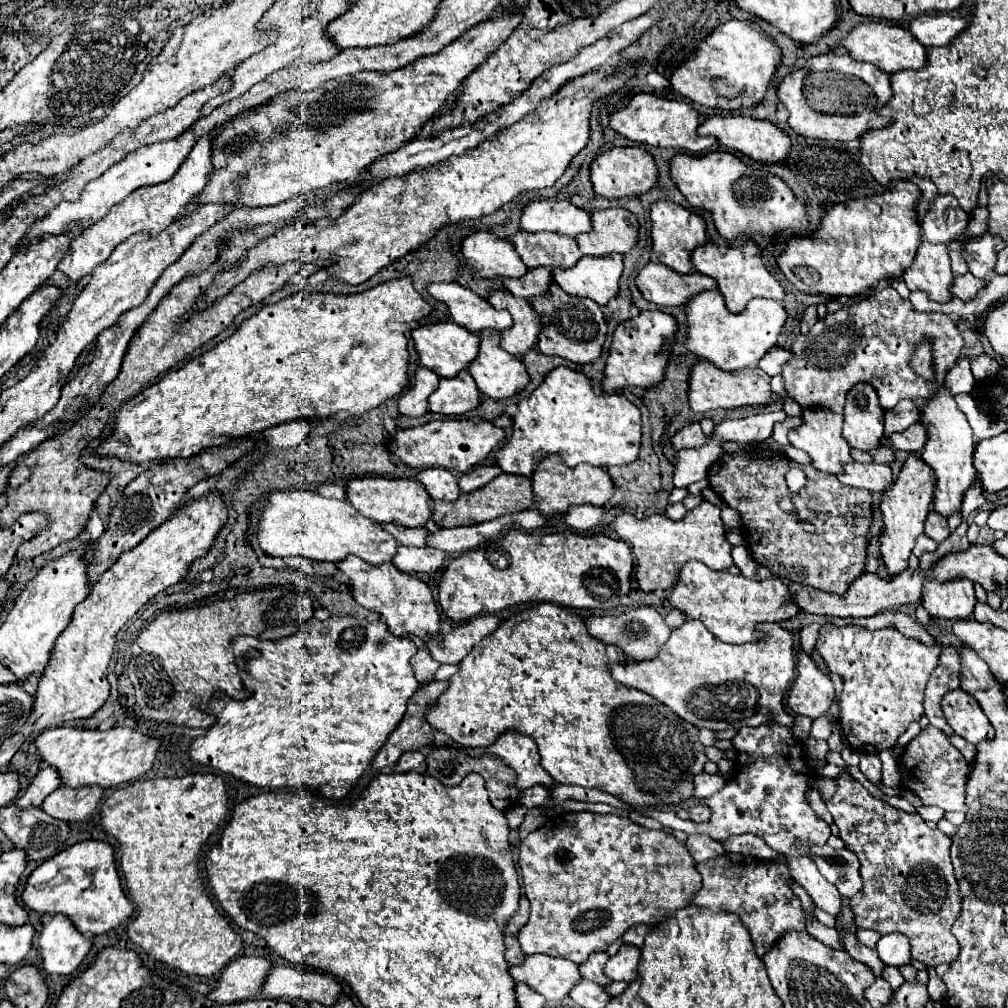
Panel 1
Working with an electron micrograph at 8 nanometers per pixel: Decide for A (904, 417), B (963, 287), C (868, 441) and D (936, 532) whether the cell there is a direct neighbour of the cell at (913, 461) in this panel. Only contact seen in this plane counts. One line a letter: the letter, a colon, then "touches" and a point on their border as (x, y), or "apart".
A: apart
B: apart
C: apart
D: touches (925, 521)

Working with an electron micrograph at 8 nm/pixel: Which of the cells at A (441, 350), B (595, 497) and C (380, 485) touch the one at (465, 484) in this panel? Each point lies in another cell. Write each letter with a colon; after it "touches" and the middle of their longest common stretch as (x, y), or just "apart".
A: apart
B: apart
C: apart

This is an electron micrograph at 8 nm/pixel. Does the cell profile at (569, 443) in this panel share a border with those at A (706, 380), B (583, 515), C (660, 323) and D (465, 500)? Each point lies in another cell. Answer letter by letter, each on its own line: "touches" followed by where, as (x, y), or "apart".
A: apart
B: apart
C: touches (613, 393)
D: touches (516, 474)

